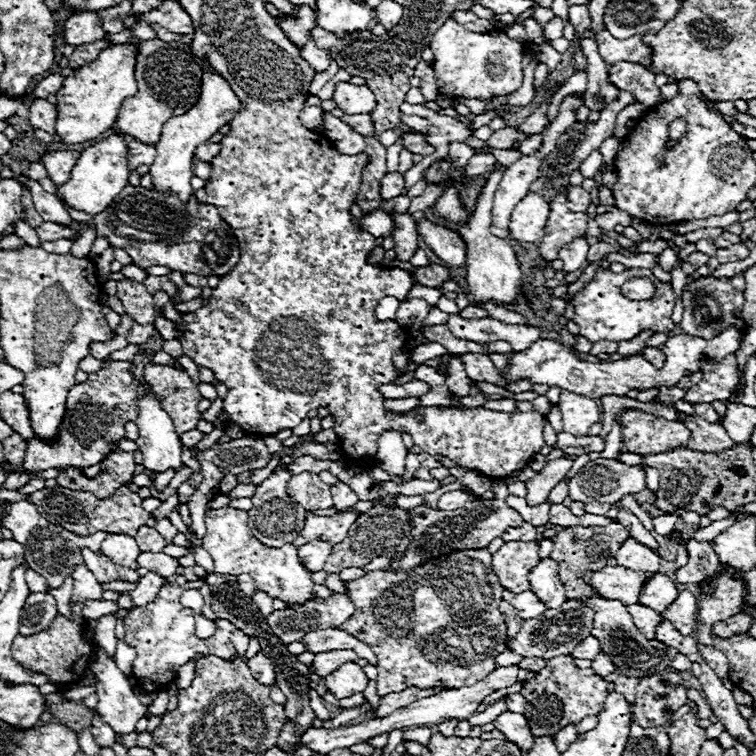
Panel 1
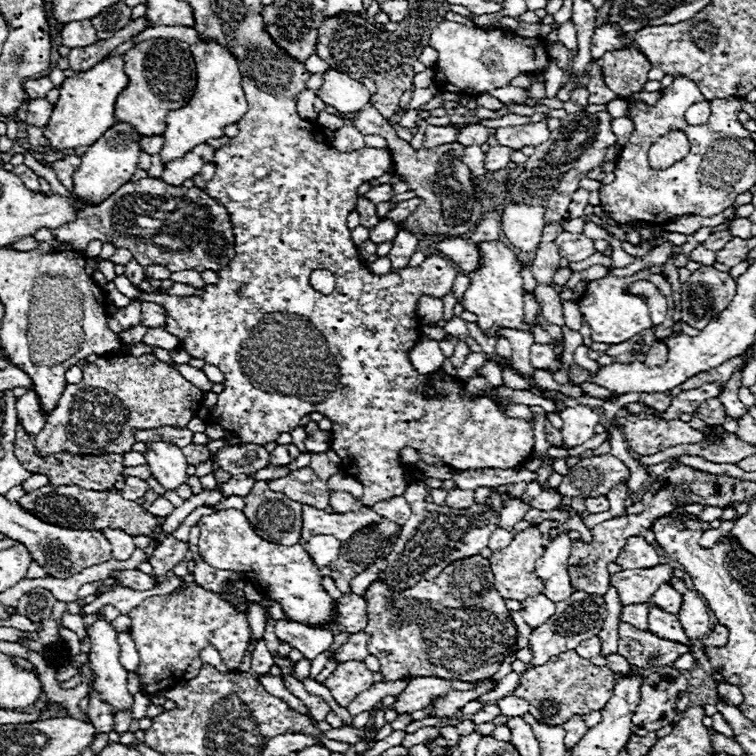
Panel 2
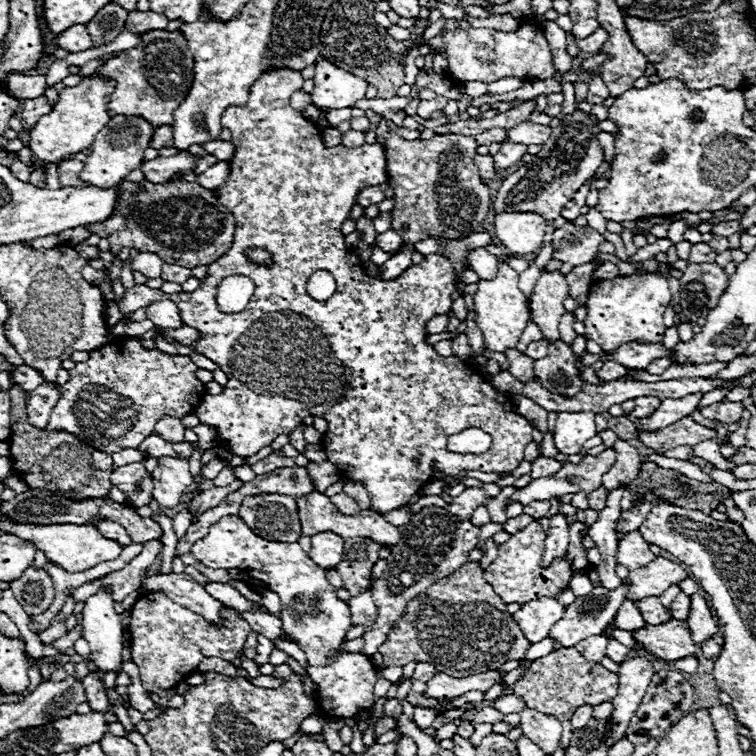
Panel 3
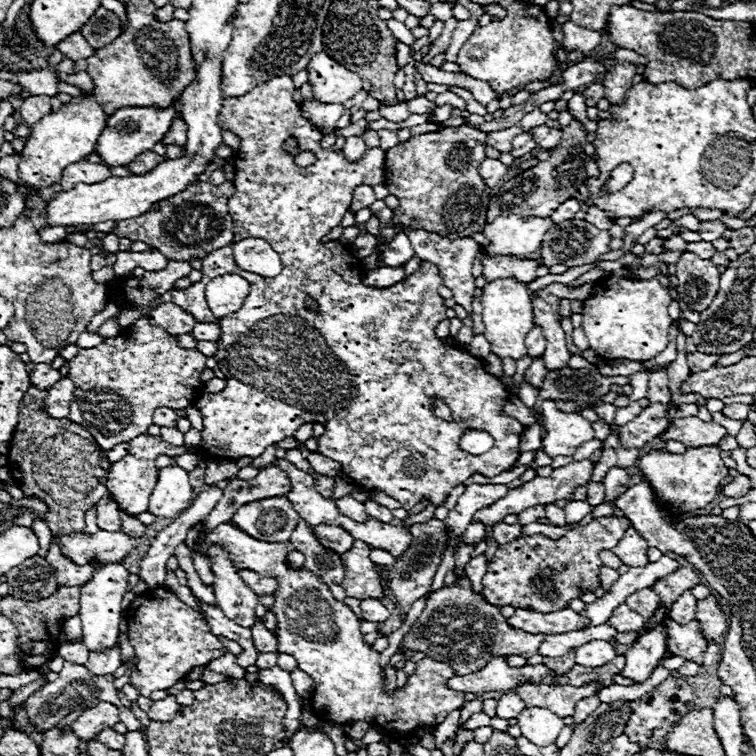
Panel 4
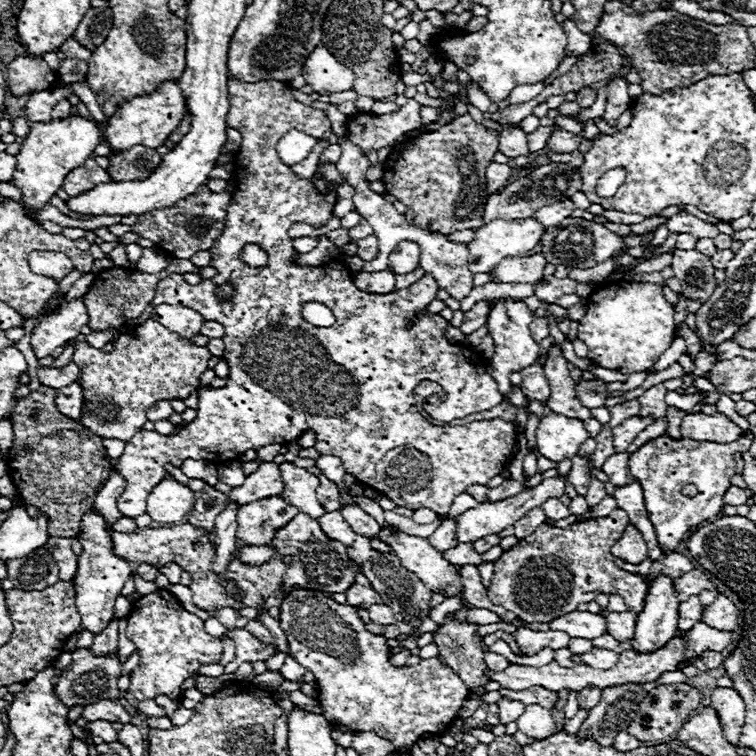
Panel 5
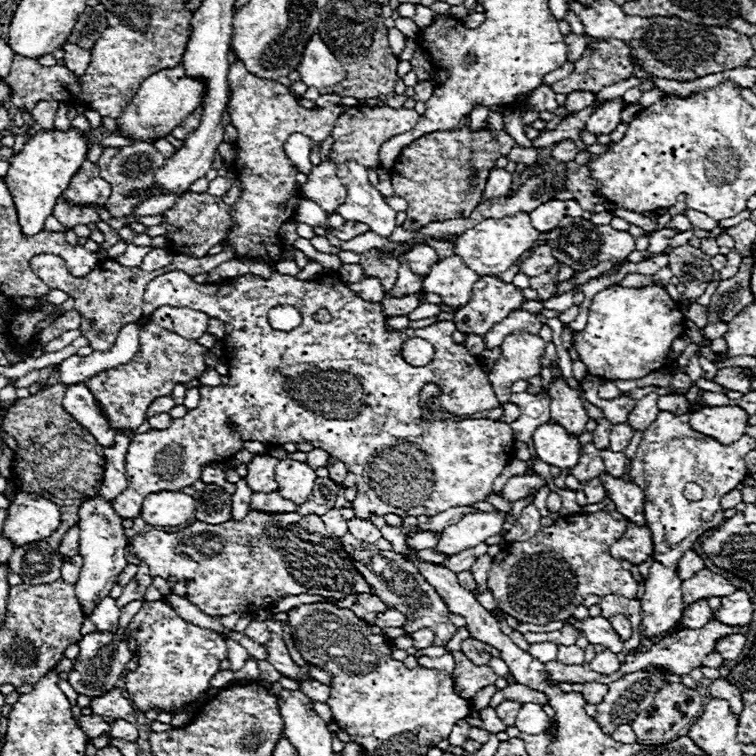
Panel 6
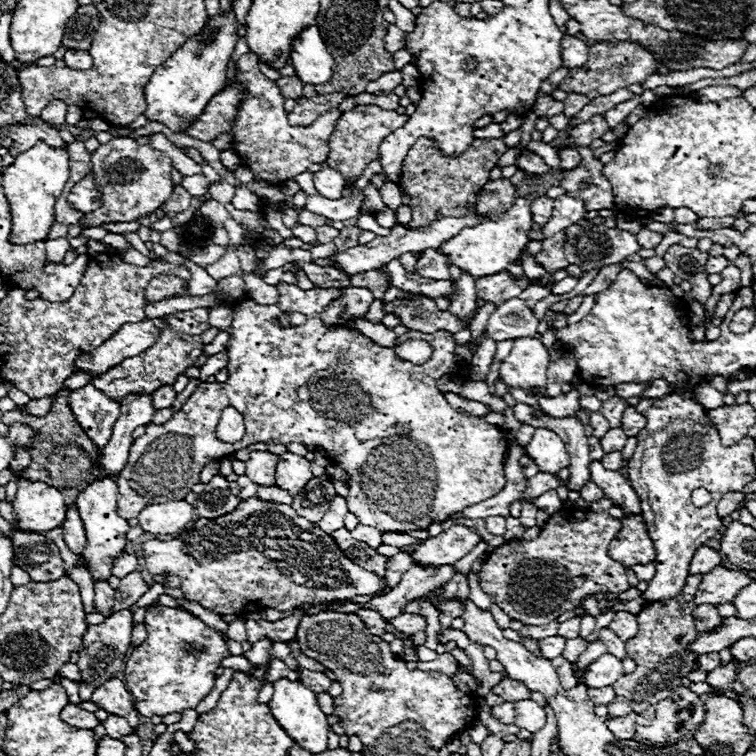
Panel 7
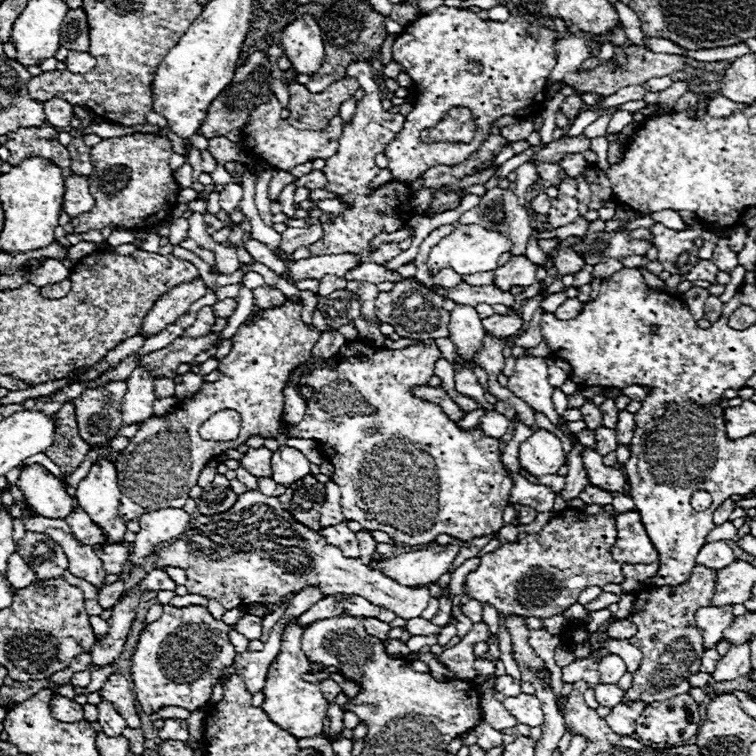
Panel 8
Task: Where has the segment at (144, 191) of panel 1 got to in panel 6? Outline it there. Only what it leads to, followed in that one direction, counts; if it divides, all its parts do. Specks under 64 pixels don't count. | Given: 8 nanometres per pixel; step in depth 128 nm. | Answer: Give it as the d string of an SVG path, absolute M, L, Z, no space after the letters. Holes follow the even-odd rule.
M186 192L182 196L182 200L164 212L166 216L166 224L168 224L168 232L166 236L172 240L174 244L174 252L176 254L188 254L188 256L206 256L208 250L222 242L230 224L232 224L232 216L230 212L226 210L226 204L222 198L218 196L210 196L208 192L202 192L202 194L196 194L196 192Z

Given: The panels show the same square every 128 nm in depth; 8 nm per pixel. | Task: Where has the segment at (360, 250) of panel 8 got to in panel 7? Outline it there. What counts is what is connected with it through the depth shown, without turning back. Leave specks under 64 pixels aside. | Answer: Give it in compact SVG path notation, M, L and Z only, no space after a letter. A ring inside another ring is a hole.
M362 104L352 108L350 112L342 112L336 130L330 138L330 154L326 164L338 170L346 178L346 184L354 184L362 176L364 168L378 158L378 148L382 140L388 134L392 134L396 128L404 126L406 120L408 120L406 114L398 114L394 110L382 110L376 104ZM358 226L342 228L342 230L340 230L340 236L334 240L334 242L336 242L336 250L338 250L338 252L344 252L344 250L348 250L348 248L358 246L360 232L362 232L362 230L360 230Z

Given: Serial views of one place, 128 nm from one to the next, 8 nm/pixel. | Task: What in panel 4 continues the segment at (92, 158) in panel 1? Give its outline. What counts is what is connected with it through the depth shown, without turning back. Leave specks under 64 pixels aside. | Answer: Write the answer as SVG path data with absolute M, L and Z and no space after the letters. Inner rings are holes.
M174 104L168 108L118 108L108 118L108 128L104 128L96 152L102 156L106 166L124 166L132 162L138 154L152 150L154 144L158 144L164 134L170 130L172 120L178 116L178 110Z

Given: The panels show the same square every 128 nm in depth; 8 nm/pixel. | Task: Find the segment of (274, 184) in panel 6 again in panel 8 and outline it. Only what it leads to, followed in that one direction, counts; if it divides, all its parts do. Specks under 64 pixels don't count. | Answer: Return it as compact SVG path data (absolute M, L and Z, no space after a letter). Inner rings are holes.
M272 94L270 100L266 104L258 106L256 112L252 112L252 116L248 118L246 126L242 128L242 138L250 146L252 154L266 160L276 170L290 170L290 168L294 168L298 164L312 162L316 158L326 160L326 158L336 154L338 140L342 136L342 120L340 120L340 116L336 116L326 130L314 132L314 130L300 130L300 128L290 126L286 120L280 118L280 110L282 110L282 106Z

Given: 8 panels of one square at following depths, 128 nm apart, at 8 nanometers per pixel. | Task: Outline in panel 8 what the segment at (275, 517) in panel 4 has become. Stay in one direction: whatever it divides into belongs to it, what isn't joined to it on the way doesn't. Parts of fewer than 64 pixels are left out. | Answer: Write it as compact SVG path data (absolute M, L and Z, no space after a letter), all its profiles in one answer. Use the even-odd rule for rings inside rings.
M258 478L258 490L264 492L266 496L280 496L286 492L286 488L282 484L276 484L274 480L264 480L264 478Z

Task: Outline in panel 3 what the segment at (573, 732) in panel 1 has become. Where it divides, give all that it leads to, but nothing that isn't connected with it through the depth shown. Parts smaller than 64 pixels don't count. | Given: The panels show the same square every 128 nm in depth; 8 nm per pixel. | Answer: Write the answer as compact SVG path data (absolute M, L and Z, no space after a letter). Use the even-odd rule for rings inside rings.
M586 704L586 706L580 706L580 708L576 708L576 712L572 714L572 718L570 718L570 724L574 726L574 728L582 728L582 726L586 726L588 724L588 720L592 718L592 706L590 704Z

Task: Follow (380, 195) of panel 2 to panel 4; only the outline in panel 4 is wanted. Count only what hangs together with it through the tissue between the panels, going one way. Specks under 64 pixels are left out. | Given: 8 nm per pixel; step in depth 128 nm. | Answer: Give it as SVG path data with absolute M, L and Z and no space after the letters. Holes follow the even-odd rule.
M360 185L360 188L356 188L354 196L352 196L352 208L350 212L358 212L360 208L366 208L368 204L372 204L376 198L374 198L374 192L368 185Z

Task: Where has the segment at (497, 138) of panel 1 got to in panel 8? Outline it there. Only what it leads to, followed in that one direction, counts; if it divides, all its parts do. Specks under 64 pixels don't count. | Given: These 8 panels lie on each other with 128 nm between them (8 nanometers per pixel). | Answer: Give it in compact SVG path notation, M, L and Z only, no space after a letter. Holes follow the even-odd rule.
M568 154L566 158L562 158L562 160L560 160L560 166L566 170L566 174L568 174L568 176L576 178L576 176L580 176L580 174L586 170L588 162L584 160L584 156L582 156L582 154Z

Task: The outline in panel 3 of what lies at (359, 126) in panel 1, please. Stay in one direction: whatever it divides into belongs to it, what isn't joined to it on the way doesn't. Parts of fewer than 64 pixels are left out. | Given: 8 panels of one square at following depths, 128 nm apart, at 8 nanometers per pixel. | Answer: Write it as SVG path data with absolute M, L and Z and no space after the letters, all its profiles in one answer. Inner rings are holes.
M384 118L380 120L378 126L378 142L386 148L388 152L388 186L394 190L394 208L390 210L392 214L392 230L400 232L400 236L408 242L414 244L418 240L424 240L428 236L442 236L450 240L466 238L472 232L478 232L482 228L482 222L490 210L490 192L488 186L482 182L480 172L472 160L476 156L476 140L472 136L434 136L430 140L404 140L396 136L392 130L388 130Z

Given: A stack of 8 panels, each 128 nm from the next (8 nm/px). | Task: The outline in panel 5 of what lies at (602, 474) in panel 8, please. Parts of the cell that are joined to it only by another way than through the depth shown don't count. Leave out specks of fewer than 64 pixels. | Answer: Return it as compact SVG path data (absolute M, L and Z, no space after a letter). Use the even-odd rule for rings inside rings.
M632 482L632 484L626 484L626 486L618 486L614 490L614 498L616 498L616 504L620 510L628 512L628 518L630 518L630 524L634 524L646 544L648 544L648 558L654 562L654 560L660 560L662 556L662 550L658 546L658 540L656 540L656 532L654 532L654 526L648 518L648 512L646 512L646 506L644 506L644 494L642 494L642 486L640 482Z

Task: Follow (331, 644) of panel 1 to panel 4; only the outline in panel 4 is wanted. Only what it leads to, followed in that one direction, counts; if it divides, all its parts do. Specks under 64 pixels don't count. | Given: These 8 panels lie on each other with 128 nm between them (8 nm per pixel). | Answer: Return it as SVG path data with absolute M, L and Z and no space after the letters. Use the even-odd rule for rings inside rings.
M214 544L208 550L208 560L214 574L214 594L218 606L230 620L250 628L256 622L254 608L258 604L258 596L238 576L230 554L220 544Z

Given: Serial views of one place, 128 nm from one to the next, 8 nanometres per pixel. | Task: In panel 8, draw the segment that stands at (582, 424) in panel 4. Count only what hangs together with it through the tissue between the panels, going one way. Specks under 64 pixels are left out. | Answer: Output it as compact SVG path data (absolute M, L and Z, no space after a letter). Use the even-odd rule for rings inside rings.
M536 430L530 438L520 444L518 462L520 468L530 472L532 476L556 474L558 468L566 464L562 442L546 430Z

